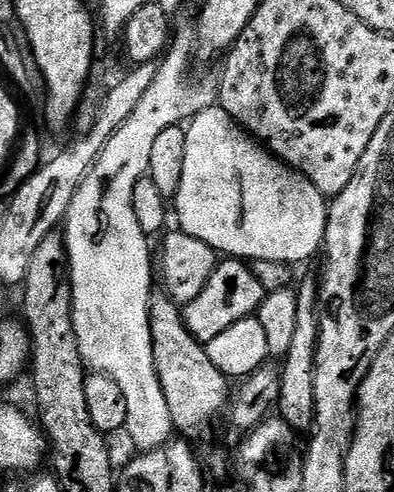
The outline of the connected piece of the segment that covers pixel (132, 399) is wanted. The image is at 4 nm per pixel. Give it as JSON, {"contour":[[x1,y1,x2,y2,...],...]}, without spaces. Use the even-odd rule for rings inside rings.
{"contour":[[184,27,181,31,179,28,162,62,156,68,156,76,154,81,150,81,150,89,146,89,146,97,138,101,138,109,134,109,134,113,130,113,128,120,110,137,110,141,96,159,96,164,88,170,88,176,74,193,74,201,62,224,62,234,68,249,68,278,72,288,74,333,78,337,85,368,97,375,108,376,116,382,118,389,122,389,122,397,128,410,126,435,132,438,133,445,137,447,135,450,140,453,152,451,169,442,173,438,174,428,154,365,154,345,150,337,148,312,154,298,154,251,153,248,152,251,148,248,149,236,144,234,142,225,134,213,134,185,138,185,138,181,145,178,150,165,150,148,154,146,154,140,158,138,158,133,162,133,162,129,183,124,207,107,217,106,218,87,215,82,192,84,188,80,192,55,194,59,193,28]]}

